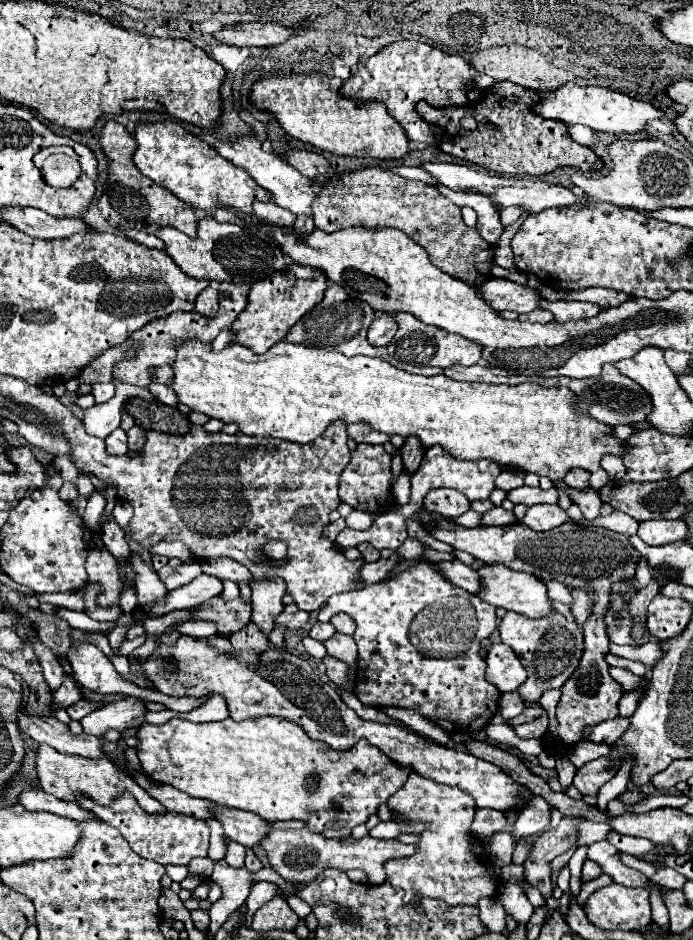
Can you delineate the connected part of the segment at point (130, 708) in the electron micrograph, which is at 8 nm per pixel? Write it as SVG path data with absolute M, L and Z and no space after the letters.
M123 698L117 702L111 702L85 718L81 718L81 726L85 734L103 736L107 730L125 730L133 726L141 726L145 720L145 708L143 700L139 698Z

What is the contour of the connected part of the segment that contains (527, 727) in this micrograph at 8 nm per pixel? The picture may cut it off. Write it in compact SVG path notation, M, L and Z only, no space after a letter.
M541 716L533 722L527 722L527 724L521 724L521 726L515 726L515 734L519 738L541 738L545 732L547 732L547 716Z

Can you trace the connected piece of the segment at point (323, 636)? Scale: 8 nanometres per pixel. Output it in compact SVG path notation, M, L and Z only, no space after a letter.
M315 622L313 628L309 630L309 636L315 638L315 640L319 640L319 642L325 642L325 640L329 640L335 632L337 632L337 630L335 630L329 622Z

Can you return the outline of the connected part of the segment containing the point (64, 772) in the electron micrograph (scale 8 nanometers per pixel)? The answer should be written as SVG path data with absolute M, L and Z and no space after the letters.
M41 744L37 750L37 776L39 776L39 784L41 784L43 792L53 794L55 798L65 800L65 802L79 804L75 794L83 794L89 800L95 800L95 804L107 806L107 804L111 804L111 800L115 800L115 796L129 792L135 796L137 804L145 812L151 812L151 814L167 812L167 808L163 808L163 804L159 804L159 800L155 800L153 796L147 796L147 792L143 792L143 788L139 784L135 784L135 780L131 780L125 772L121 772L107 758L91 760L91 758L83 758L83 756L67 756L67 754L61 754L47 744Z

